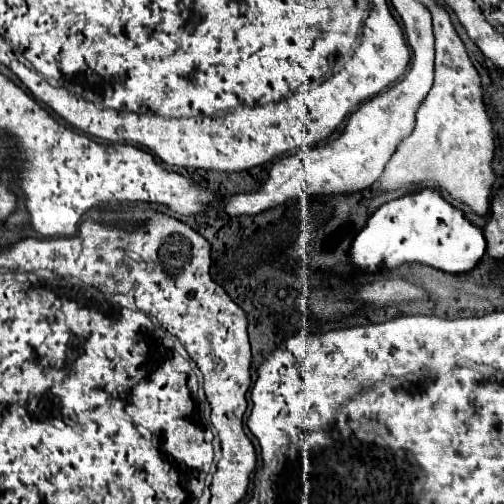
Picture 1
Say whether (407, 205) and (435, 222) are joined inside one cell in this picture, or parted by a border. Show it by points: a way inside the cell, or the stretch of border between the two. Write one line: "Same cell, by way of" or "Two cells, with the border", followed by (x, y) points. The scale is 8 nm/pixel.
Same cell, by way of (420, 217)

